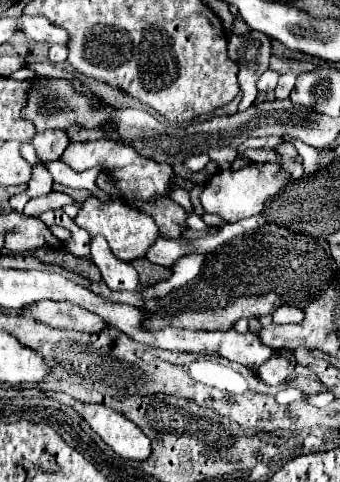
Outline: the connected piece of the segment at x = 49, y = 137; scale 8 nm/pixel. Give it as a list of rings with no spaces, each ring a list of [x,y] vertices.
[[[43,131],[33,139],[33,147],[37,151],[37,157],[43,163],[59,159],[67,145],[69,145],[69,137],[65,131]]]

